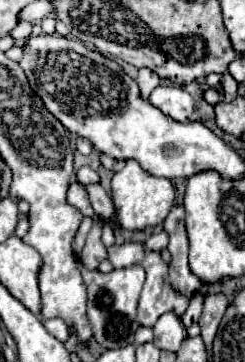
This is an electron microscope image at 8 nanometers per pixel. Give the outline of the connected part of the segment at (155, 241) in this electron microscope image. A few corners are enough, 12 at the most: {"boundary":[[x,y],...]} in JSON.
{"boundary":[[151,234],[143,242],[145,252],[161,252],[167,234]]}

